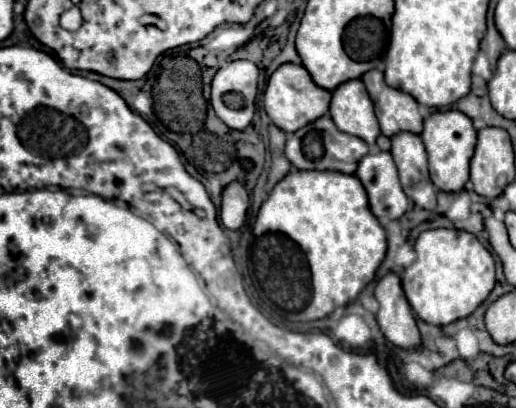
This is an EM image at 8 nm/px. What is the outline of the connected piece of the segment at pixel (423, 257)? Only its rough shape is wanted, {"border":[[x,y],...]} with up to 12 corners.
{"border":[[428,229],[402,273],[430,325],[468,317],[494,259],[468,231]]}

